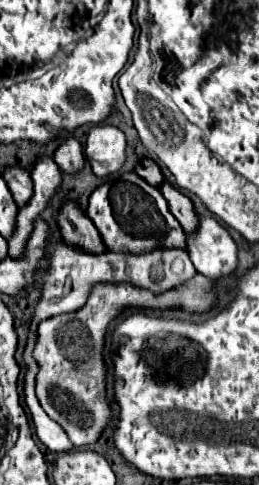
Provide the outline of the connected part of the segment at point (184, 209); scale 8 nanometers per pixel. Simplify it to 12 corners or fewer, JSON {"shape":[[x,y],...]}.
{"shape":[[168,181],[160,187],[172,215],[188,235],[196,231],[198,215],[192,201]]}

